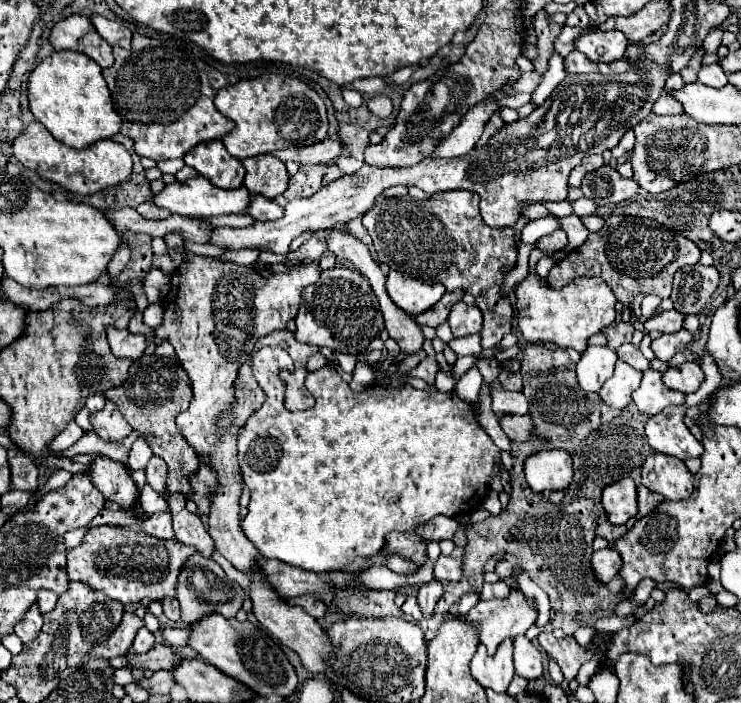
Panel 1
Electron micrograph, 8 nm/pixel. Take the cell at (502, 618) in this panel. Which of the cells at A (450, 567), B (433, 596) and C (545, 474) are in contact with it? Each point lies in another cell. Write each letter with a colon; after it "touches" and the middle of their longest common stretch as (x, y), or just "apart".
A: apart
B: apart
C: apart

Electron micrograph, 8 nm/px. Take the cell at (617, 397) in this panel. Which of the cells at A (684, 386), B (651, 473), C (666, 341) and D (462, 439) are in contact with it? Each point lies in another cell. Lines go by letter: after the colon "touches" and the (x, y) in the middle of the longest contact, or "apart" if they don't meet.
A: apart
B: apart
C: apart
D: apart

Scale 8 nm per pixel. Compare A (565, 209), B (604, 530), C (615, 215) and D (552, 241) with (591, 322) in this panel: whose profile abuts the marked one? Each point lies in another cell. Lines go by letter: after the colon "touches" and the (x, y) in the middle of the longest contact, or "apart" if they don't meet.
A: apart
B: apart
C: touches (588, 276)
D: touches (540, 250)

